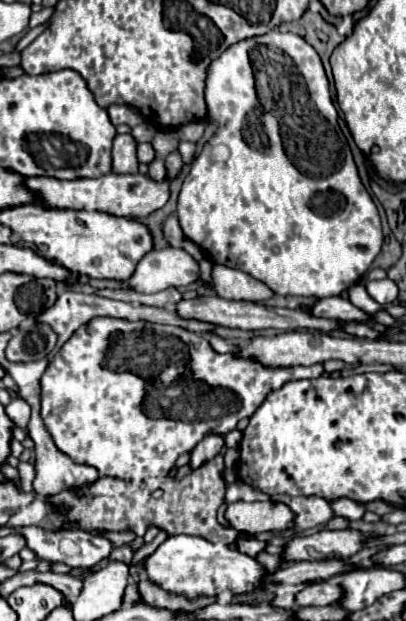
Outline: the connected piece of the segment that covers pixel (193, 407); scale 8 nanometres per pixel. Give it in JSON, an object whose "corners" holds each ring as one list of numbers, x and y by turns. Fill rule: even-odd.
{"corners":[[96,317,82,325,48,365,40,381,42,419,48,433,54,437,56,447,76,463,96,467,102,477,115,477,130,485,140,485,148,475,168,475,178,455,192,451,210,431,226,435,236,429,236,423,244,417,252,417,270,391,280,389,288,381,316,379,320,375,324,375,322,365,265,368,254,359,236,359,232,353,218,355,204,337,182,327]]}

